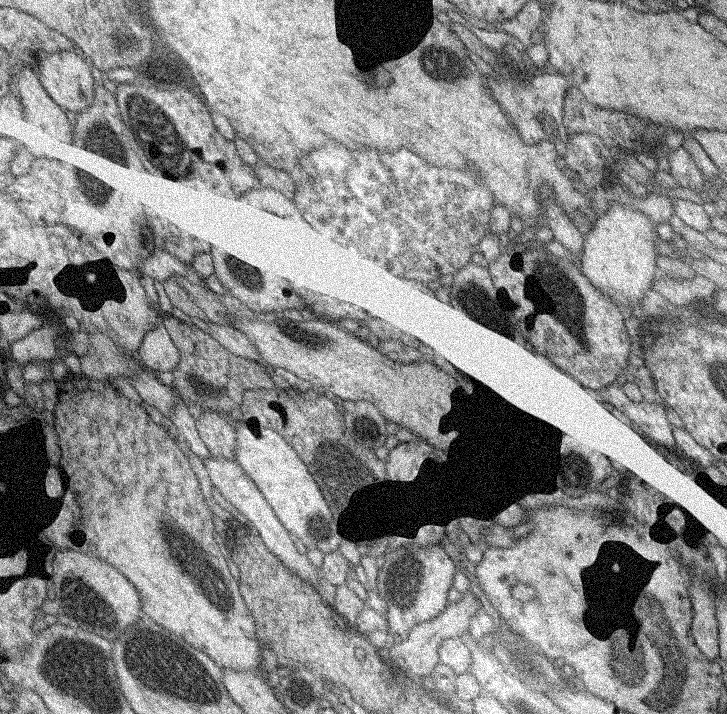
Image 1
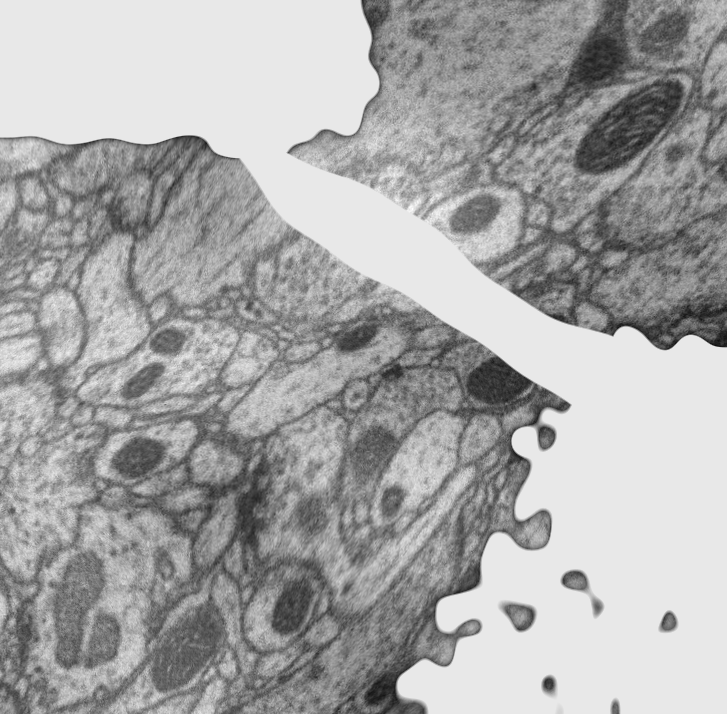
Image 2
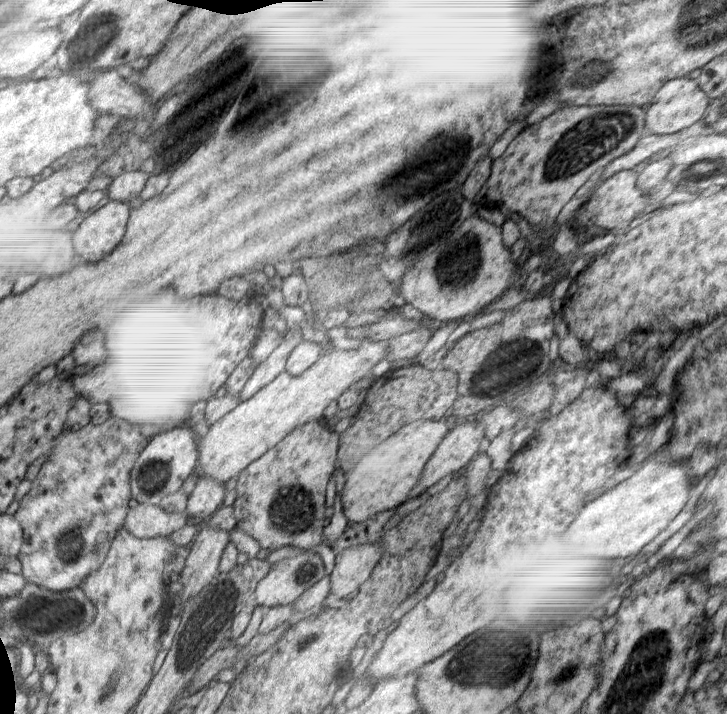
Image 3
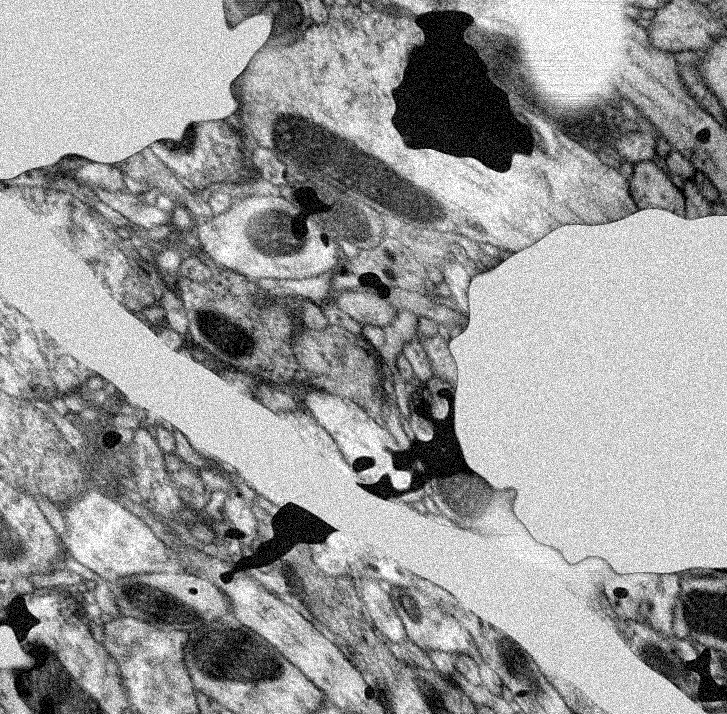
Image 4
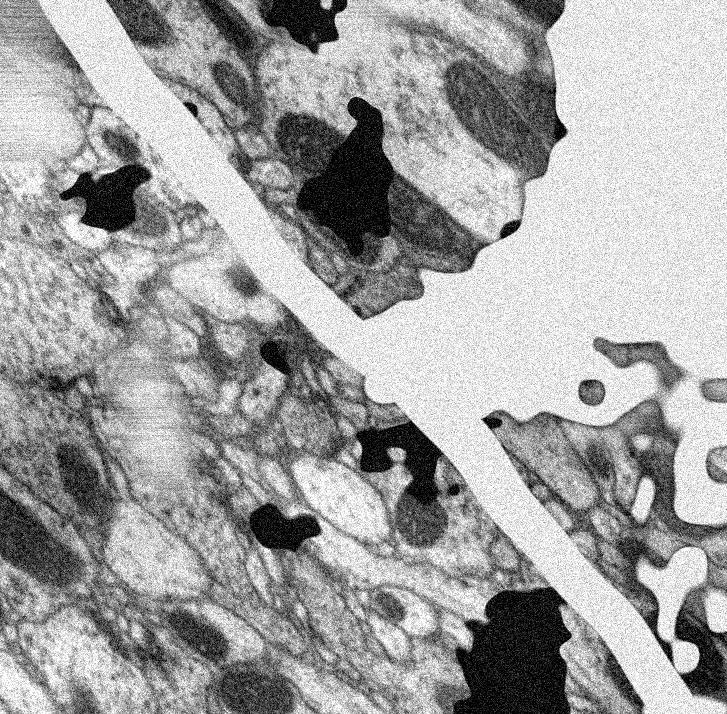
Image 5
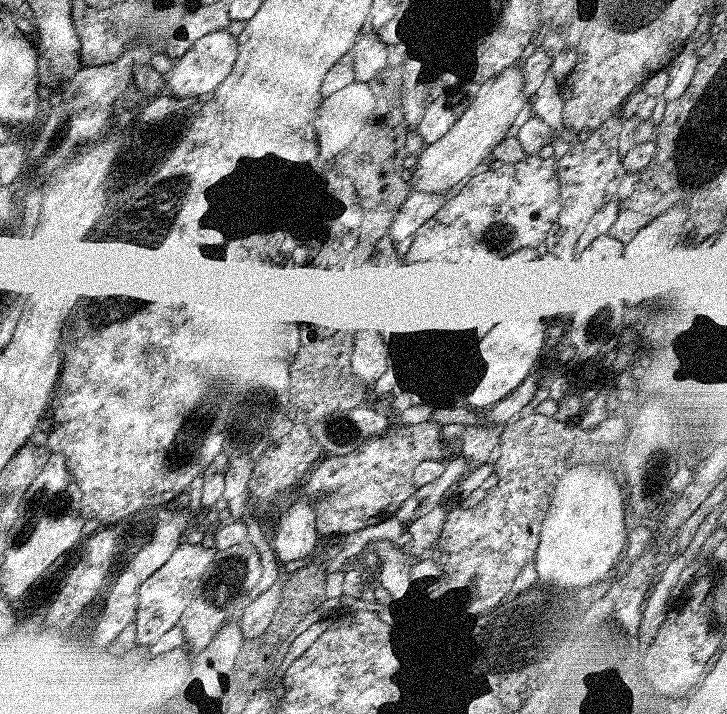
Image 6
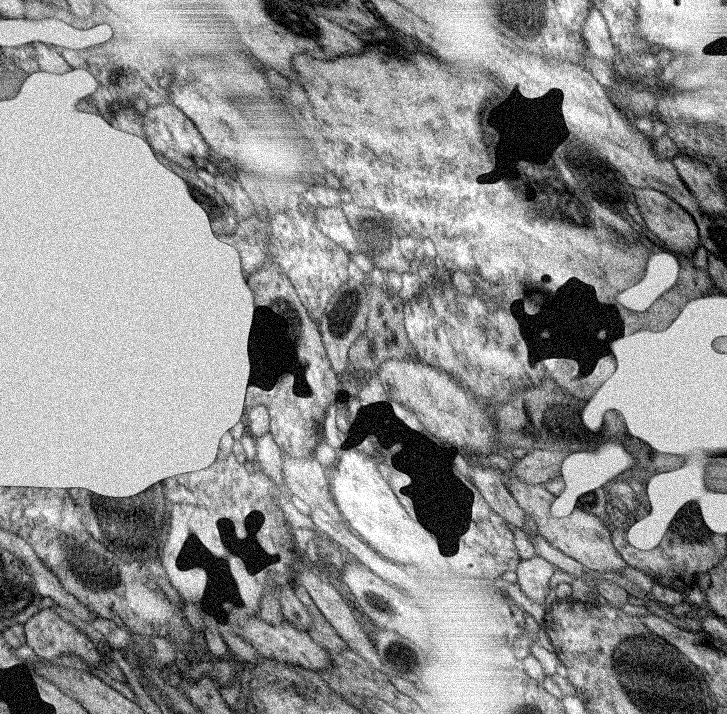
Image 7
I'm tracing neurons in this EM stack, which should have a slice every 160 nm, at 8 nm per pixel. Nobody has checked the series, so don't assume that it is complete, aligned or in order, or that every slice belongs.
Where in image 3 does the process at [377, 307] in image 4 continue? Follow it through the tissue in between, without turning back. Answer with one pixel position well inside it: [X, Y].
[409, 345]

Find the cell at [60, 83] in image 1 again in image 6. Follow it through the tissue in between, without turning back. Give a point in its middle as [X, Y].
[164, 676]

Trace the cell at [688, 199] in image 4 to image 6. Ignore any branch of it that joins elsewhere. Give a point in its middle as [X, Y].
[208, 19]

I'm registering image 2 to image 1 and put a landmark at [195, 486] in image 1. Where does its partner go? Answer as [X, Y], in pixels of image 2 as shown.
[513, 474]

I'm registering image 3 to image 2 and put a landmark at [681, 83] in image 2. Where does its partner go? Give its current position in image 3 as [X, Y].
[632, 110]

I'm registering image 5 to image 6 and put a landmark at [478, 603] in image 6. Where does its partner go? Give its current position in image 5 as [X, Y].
[122, 455]

